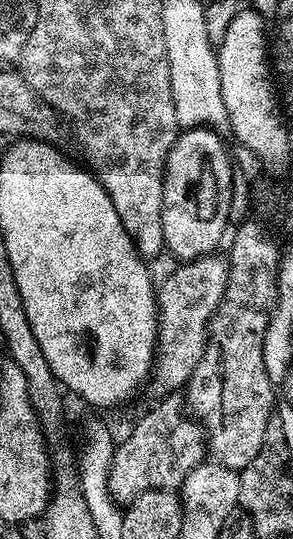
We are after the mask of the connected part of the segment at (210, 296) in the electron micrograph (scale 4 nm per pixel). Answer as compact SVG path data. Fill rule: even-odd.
M223 254L203 255L198 259L181 262L177 271L172 271L164 280L159 280L156 293L156 310L158 312L158 330L156 333L156 362L152 364L150 388L156 397L163 397L179 392L187 384L188 379L198 369L198 361L202 361L202 353L208 344L208 326L213 313L218 309L222 297L226 293L228 280L228 261Z

